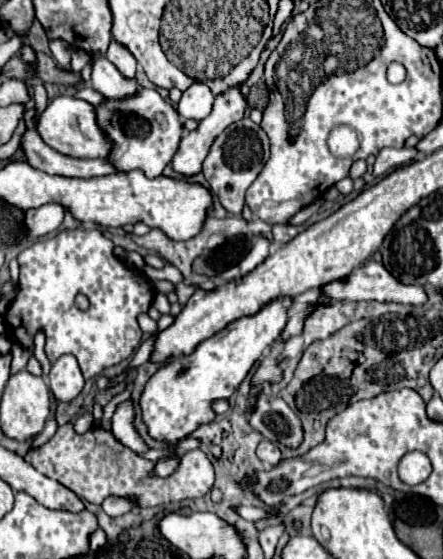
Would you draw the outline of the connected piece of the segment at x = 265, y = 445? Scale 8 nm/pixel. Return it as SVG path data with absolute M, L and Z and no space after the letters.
M261 441L261 443L259 443L259 447L257 447L257 457L259 457L263 463L267 463L267 465L277 465L277 463L281 461L281 453L279 453L277 445L271 443L271 441Z

